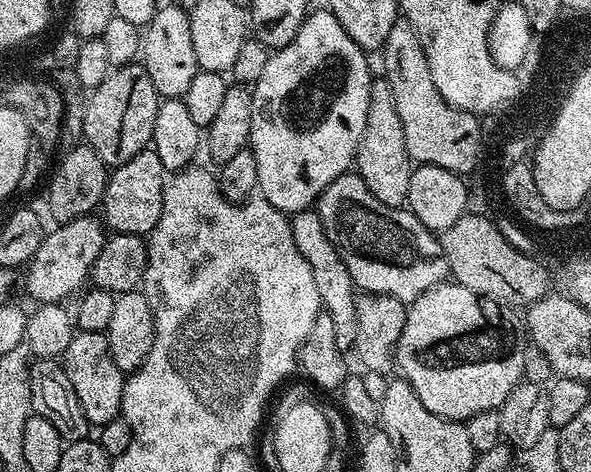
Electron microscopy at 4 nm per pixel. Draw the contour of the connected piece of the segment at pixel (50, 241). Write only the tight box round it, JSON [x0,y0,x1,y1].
[25,215,105,303]

